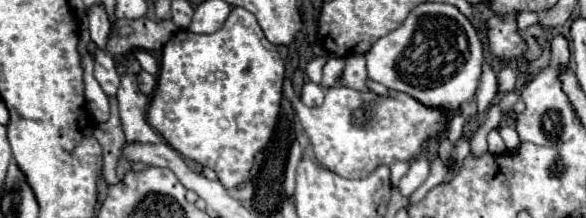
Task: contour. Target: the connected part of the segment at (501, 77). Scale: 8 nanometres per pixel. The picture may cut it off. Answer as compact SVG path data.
M502 64L498 70L498 88L500 90L514 90L516 86L516 70L508 64Z

